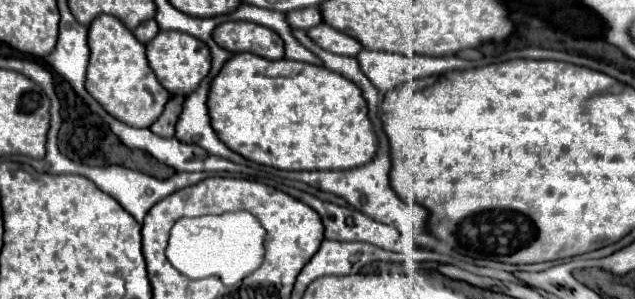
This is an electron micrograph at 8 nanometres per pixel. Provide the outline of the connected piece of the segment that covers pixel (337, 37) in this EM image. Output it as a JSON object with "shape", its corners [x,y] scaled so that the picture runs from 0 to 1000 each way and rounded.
{"shape":[[[504,77],[491,97],[485,97],[485,117],[513,171],[520,177],[532,177],[532,184],[551,184],[551,191],[561,191],[561,177],[567,177],[567,164],[576,164],[567,151],[567,137],[554,130],[551,117],[513,84],[513,77]]]}

